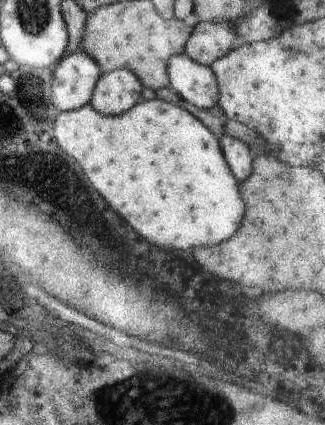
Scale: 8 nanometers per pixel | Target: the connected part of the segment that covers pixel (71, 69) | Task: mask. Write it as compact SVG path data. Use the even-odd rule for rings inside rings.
M82 50L65 54L54 66L51 84L54 106L73 111L90 105L92 93L102 74L95 60Z

